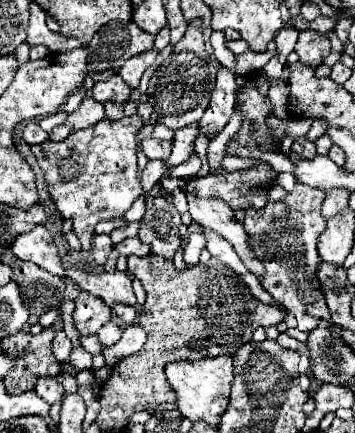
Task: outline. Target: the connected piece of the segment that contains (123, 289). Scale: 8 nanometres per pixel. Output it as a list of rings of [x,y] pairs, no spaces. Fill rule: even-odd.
[[[64,263],[64,273],[82,291],[88,291],[96,297],[102,297],[110,307],[114,303],[136,305],[136,297],[134,297],[134,291],[132,291],[132,279],[126,273],[120,273],[120,271],[88,273],[88,271],[68,267],[66,263]]]

